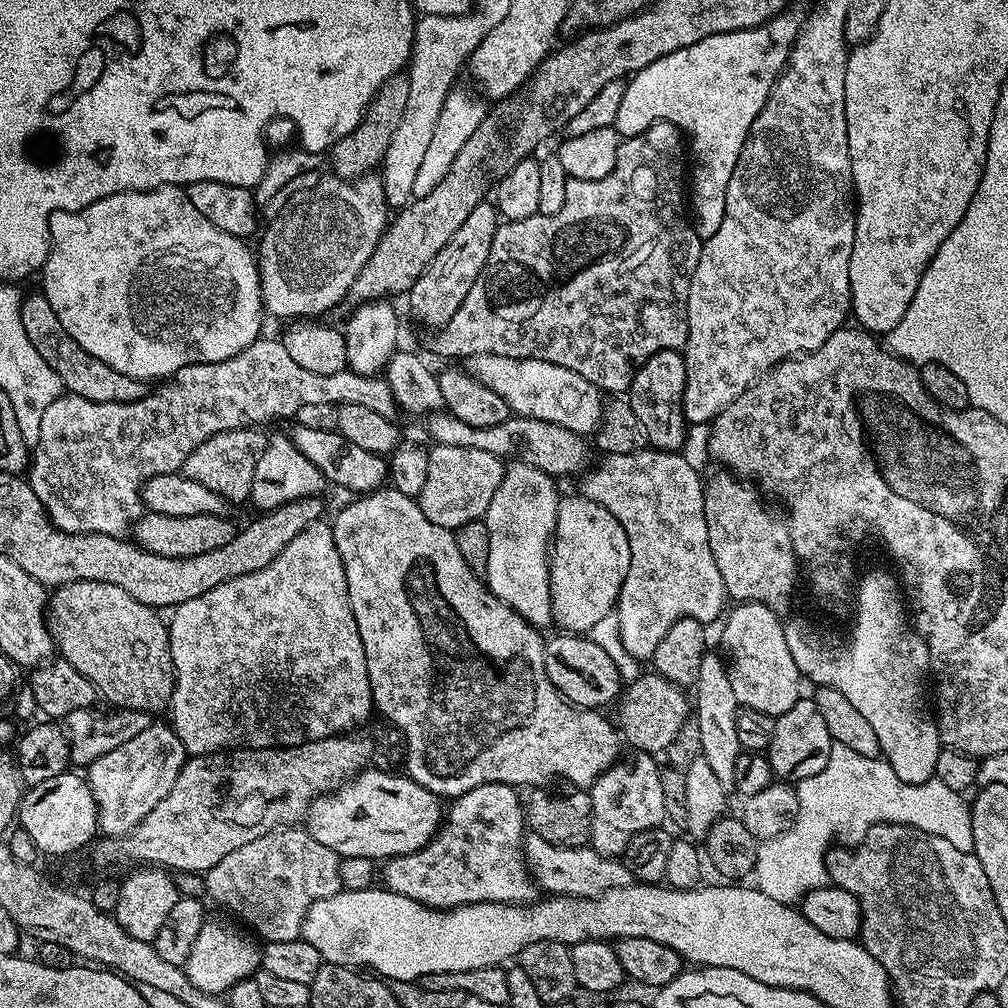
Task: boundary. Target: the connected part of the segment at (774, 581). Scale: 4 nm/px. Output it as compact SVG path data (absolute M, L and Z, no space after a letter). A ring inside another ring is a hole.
M716 470L712 477L707 477L704 486L704 509L706 510L706 534L710 538L710 550L714 554L714 562L718 562L718 574L722 574L722 582L724 583L725 593L729 597L733 596L733 601L747 602L749 604L764 604L767 608L772 608L777 614L784 614L788 608L788 599L792 596L792 591L796 588L796 572L798 576L798 561L796 551L792 548L792 539L790 538L790 530L788 529L787 519L783 515L780 516L776 512L771 512L764 505L765 497L762 495L755 483L749 482L727 470Z

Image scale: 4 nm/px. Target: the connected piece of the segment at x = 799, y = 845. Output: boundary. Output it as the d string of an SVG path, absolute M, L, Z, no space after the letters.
M833 743L830 762L814 778L799 781L795 790L798 814L792 829L778 838L761 840L756 846L754 884L762 894L770 894L774 902L792 906L810 890L825 887L830 880L826 853L833 847L832 839L837 836L840 840L859 841L876 824L905 824L946 838L950 846L958 846L963 852L971 852L974 846L972 809L960 801L963 799L950 798L945 784L935 778L927 784L907 784L894 774L887 760L862 758L850 746Z

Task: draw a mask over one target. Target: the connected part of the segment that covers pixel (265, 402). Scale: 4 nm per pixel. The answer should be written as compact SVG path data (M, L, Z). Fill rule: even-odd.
M256 339L253 344L246 346L246 350L234 354L234 358L226 358L222 362L186 366L182 370L178 370L175 376L171 377L167 382L153 387L147 396L134 402L90 402L86 398L71 394L62 394L54 402L50 402L50 406L46 406L46 414L42 414L42 426L38 434L38 442L35 444L34 451L30 456L30 467L27 469L26 479L29 486L34 490L34 494L38 494L38 502L42 502L44 512L49 520L52 521L53 526L61 528L64 532L93 532L94 534L123 537L127 533L124 531L127 528L129 531L133 527L134 522L139 520L142 515L140 490L147 480L154 478L158 474L180 472L188 455L202 442L206 442L206 438L210 438L214 434L229 432L235 428L245 427L246 422L249 425L256 426L263 424L262 422L266 420L274 419L275 416L288 416L288 418L292 418L295 417L296 411L302 406L317 404L318 402L326 402L327 404L337 406L341 404L366 406L369 410L375 410L377 414L382 414L382 418L386 418L387 420L392 420L395 417L395 412L398 412L396 398L390 390L387 379L381 378L379 375L363 376L351 370L345 370L338 374L313 374L311 370L298 366L298 362L294 362L294 358L290 358L290 354L286 354L286 346L279 339L264 339Z

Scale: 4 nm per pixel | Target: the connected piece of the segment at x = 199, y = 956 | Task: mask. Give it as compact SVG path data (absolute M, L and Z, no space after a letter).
M206 920L198 932L190 956L184 965L190 982L204 993L223 995L238 981L255 975L260 968L259 945L256 946L244 933L240 932L242 930L235 923L232 924L224 920Z

